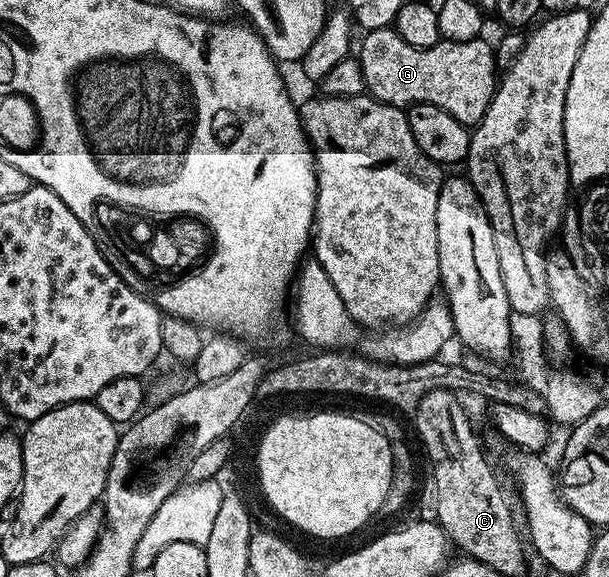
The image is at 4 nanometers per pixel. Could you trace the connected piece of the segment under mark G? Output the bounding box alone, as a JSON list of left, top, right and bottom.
[356,28,500,128]

